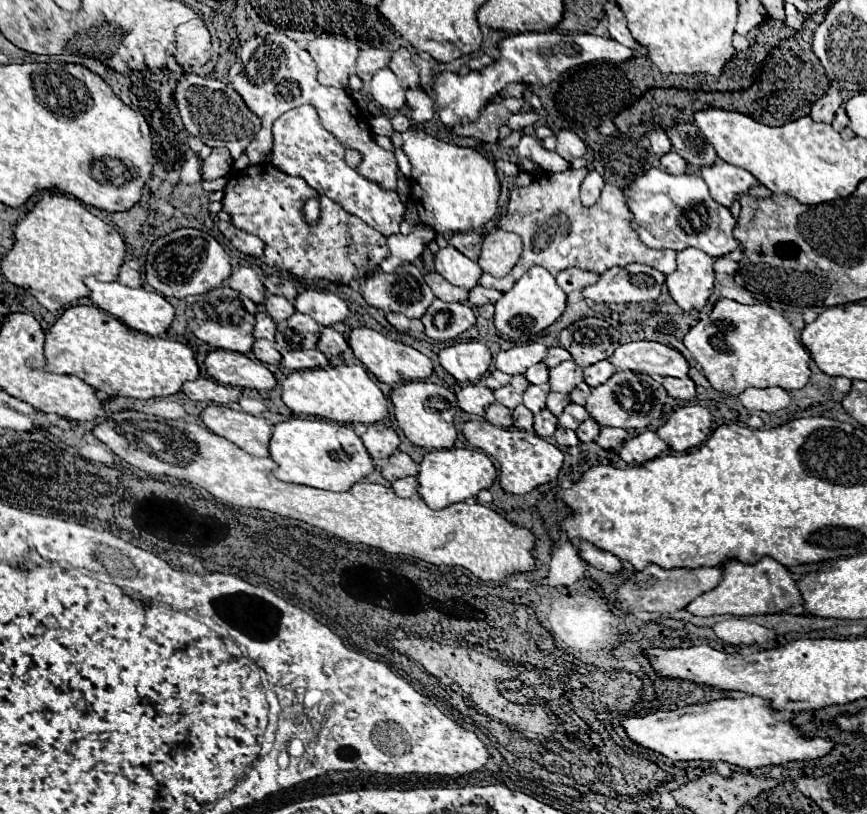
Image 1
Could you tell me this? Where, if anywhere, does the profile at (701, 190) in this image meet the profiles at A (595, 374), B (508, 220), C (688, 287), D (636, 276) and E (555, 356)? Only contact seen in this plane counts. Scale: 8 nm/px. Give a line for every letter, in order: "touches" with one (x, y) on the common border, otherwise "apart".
A: apart
B: touches (638, 232)
C: touches (698, 248)
D: apart
E: apart

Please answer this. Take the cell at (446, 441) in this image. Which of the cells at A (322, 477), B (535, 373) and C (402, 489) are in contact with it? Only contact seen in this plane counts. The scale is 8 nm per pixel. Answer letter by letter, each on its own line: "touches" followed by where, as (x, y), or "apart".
A: apart
B: apart
C: apart

